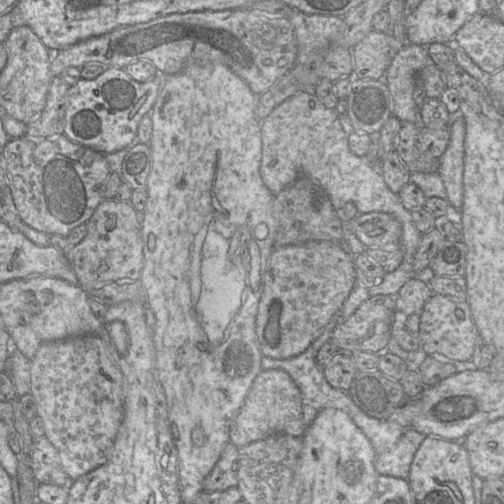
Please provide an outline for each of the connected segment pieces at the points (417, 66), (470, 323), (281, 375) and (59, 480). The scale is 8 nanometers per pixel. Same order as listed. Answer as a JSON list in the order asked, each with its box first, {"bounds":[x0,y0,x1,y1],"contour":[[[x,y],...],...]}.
[{"bounds":[383,41,430,123],"contour":[[[406,41],[394,55],[383,78],[391,96],[391,112],[402,123],[419,123],[420,108],[413,100],[416,79],[430,58],[426,47]]]},{"bounds":[419,294,479,362],"contour":[[[432,294],[425,303],[419,324],[419,349],[427,355],[448,359],[452,362],[472,360],[479,335],[467,301]]]},{"bounds":[230,369,307,448],"contour":[[[280,369],[263,370],[257,375],[247,397],[230,426],[230,442],[237,448],[262,440],[273,434],[302,437],[307,427],[302,417],[301,392],[290,377]]]},{"bounds":[32,435,68,484],"contour":[[[45,435],[33,439],[32,470],[39,484],[66,484],[68,475],[62,468],[56,449]]]}]

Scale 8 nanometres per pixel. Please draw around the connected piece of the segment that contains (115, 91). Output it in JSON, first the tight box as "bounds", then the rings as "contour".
{"bounds":[64,67,163,154],"contour":[[[106,67],[94,79],[81,78],[68,91],[64,134],[74,142],[103,154],[129,146],[137,137],[142,117],[151,114],[163,78],[157,74],[149,81],[138,82],[124,68],[118,67]]]}

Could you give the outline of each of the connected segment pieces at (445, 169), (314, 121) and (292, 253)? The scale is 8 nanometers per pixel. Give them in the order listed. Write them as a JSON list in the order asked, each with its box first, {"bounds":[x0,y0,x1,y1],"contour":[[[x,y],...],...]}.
[{"bounds":[438,116,465,209],"contour":[[[454,116],[450,124],[450,140],[440,158],[438,172],[443,180],[447,200],[455,209],[463,205],[465,121],[462,116]]]},{"bounds":[260,91,421,262],"contour":[[[301,91],[282,102],[261,121],[262,161],[260,175],[265,186],[273,195],[291,185],[300,178],[307,178],[323,188],[328,194],[333,208],[337,211],[346,203],[353,203],[359,214],[382,212],[393,216],[402,227],[400,248],[409,262],[414,262],[421,234],[415,227],[411,212],[402,205],[397,194],[393,193],[380,173],[380,163],[375,166],[366,157],[354,155],[348,147],[348,135],[344,132],[335,109],[326,108],[312,91]]]},{"bounds":[256,241,355,360],"contour":[[[309,241],[274,247],[265,271],[256,317],[262,355],[284,360],[303,353],[341,310],[355,281],[353,257],[338,243]]]}]

